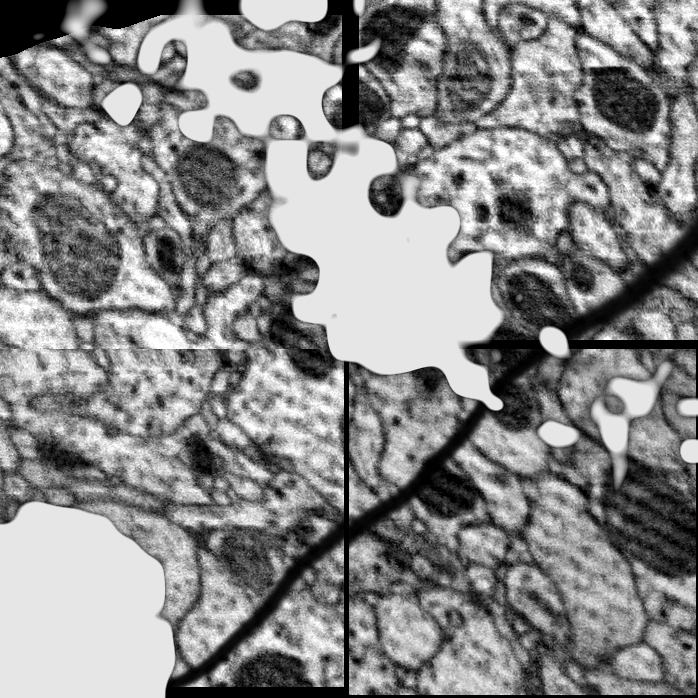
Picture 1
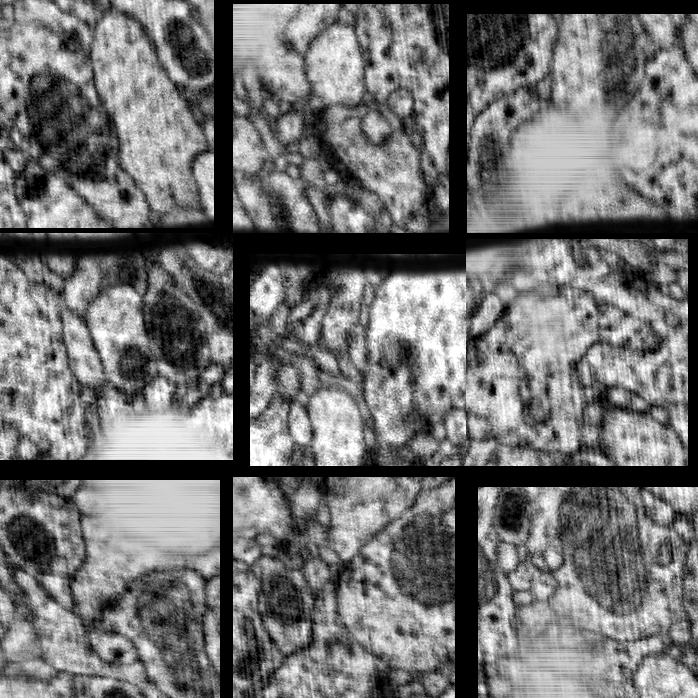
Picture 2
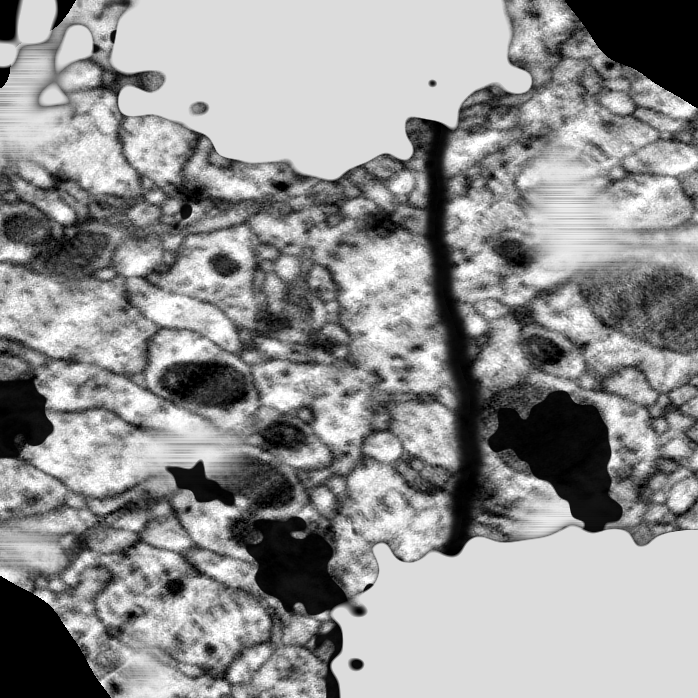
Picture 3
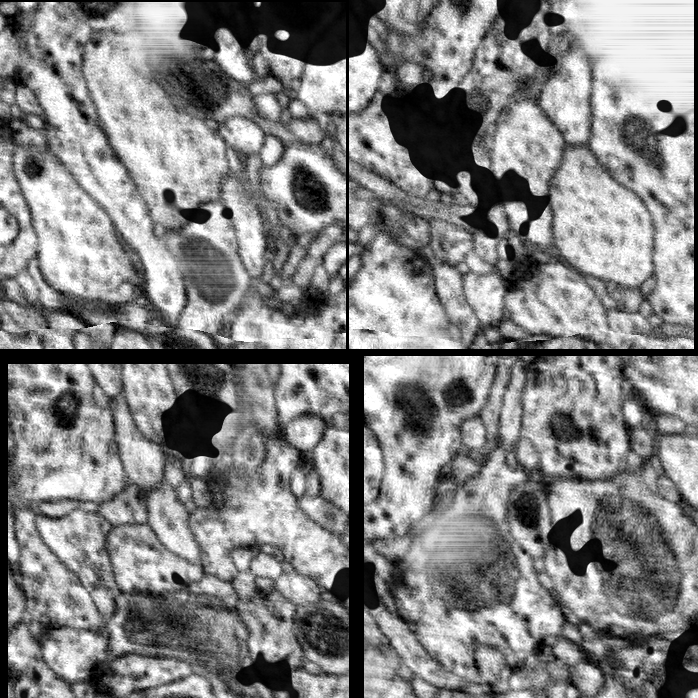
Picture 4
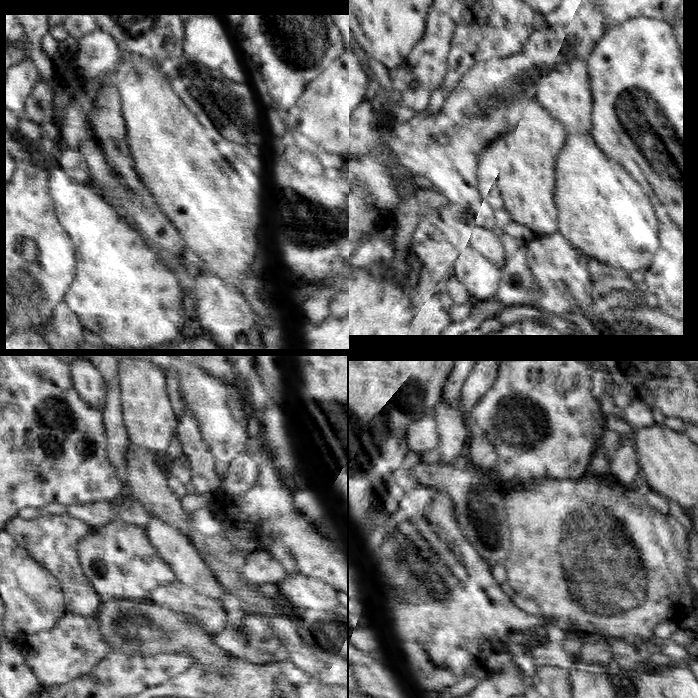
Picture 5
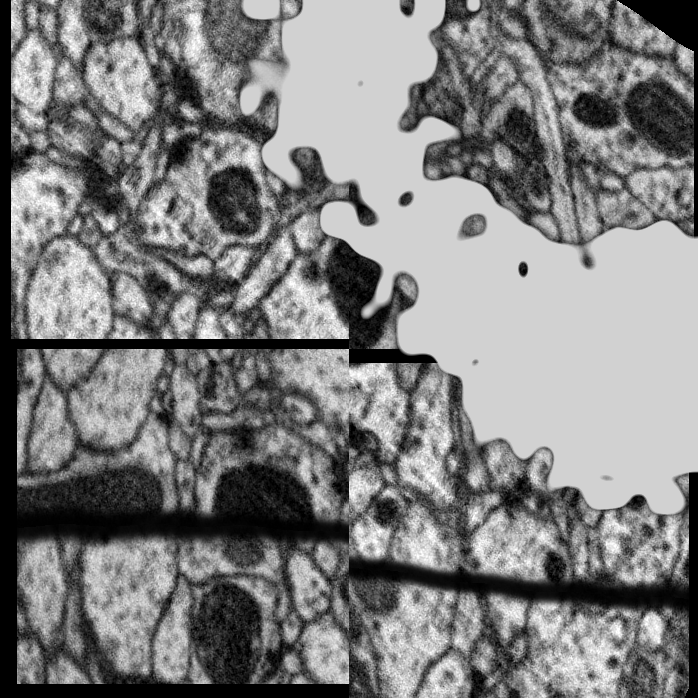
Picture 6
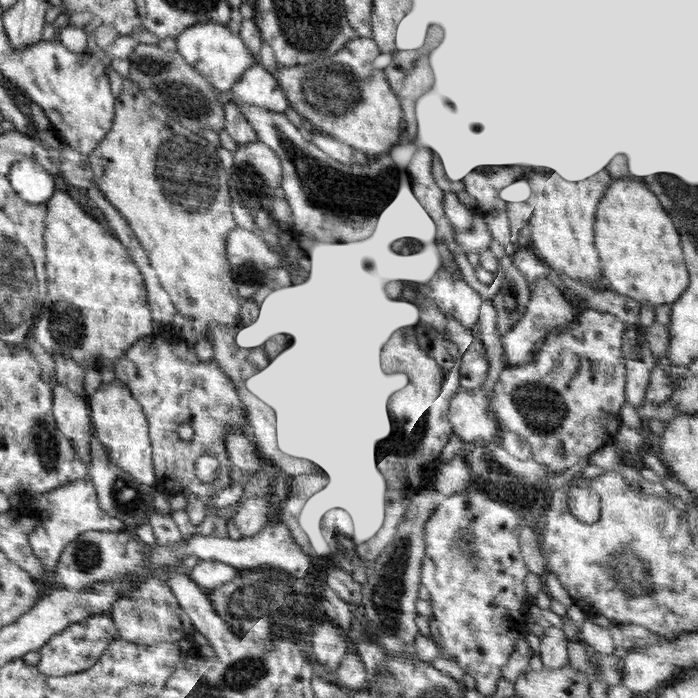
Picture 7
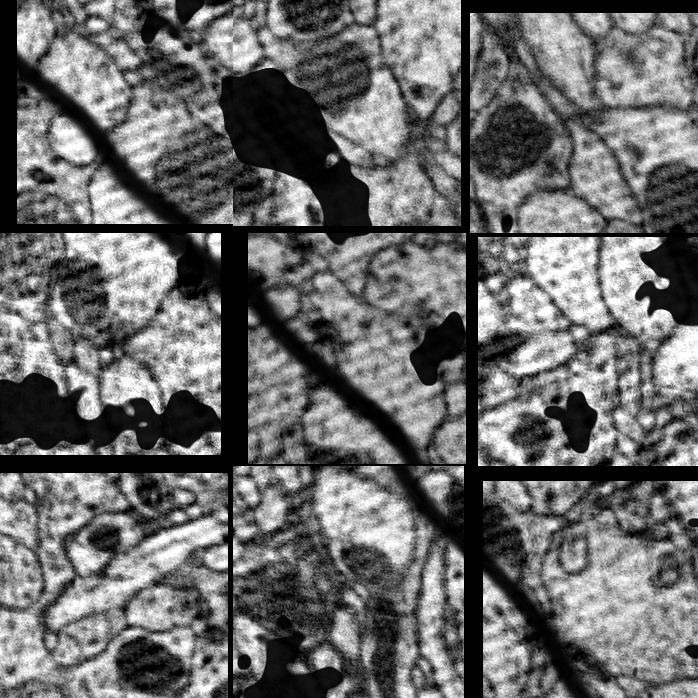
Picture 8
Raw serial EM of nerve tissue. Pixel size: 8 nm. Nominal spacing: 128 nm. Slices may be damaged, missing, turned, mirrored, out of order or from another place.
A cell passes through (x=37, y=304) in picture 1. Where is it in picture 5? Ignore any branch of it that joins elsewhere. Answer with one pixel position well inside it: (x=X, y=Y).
(x=673, y=465)

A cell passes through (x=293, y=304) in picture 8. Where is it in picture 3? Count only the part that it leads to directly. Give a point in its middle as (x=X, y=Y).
(x=166, y=310)

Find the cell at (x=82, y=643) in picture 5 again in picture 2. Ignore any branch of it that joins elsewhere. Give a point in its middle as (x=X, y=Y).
(x=21, y=643)

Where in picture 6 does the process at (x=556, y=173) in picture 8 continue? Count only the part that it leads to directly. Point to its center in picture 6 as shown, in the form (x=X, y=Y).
(x=95, y=502)

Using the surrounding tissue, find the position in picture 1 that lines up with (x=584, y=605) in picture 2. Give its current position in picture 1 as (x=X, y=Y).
(x=74, y=181)

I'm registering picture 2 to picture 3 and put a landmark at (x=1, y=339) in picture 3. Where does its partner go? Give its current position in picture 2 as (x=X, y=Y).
(x=93, y=112)

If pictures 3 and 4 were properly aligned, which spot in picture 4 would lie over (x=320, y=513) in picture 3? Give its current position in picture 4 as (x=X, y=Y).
(x=221, y=444)

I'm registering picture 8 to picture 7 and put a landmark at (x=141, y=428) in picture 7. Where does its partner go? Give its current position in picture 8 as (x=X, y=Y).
(x=153, y=389)

